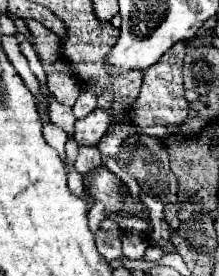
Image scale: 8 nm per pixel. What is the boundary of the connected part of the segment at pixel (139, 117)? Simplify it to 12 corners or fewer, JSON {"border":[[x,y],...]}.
{"border":[[186,43],[144,71],[126,107],[134,125],[180,125]]}

